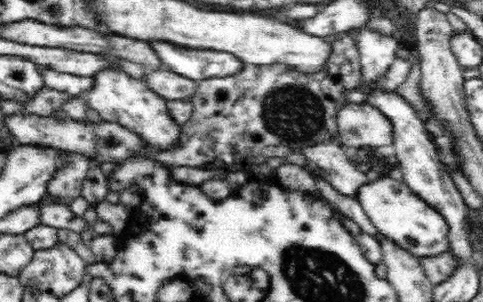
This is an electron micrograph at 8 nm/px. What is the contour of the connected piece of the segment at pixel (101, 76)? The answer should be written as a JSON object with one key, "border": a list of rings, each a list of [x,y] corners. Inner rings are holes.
{"border":[[[111,62],[97,69],[90,79],[92,85],[84,92],[88,98],[88,105],[96,110],[104,121],[119,123],[142,134],[155,148],[164,149],[175,142],[179,126],[176,126],[168,115],[165,99],[151,90],[142,79],[131,77]]]}

